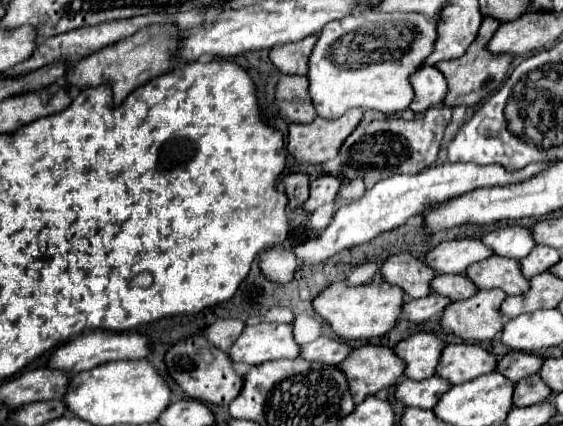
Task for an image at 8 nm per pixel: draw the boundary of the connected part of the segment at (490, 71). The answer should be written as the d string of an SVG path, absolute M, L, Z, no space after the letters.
M484 17L482 21L482 29L478 33L478 37L474 39L474 45L470 45L470 49L458 57L458 59L450 59L450 61L440 61L436 67L444 73L446 81L448 81L448 95L446 95L446 105L450 107L456 107L456 105L476 105L480 103L484 97L492 95L494 91L500 89L506 73L508 73L508 67L510 63L514 61L514 55L512 53L492 53L488 51L488 41L492 39L492 35L496 33L500 21L494 19L494 17Z

